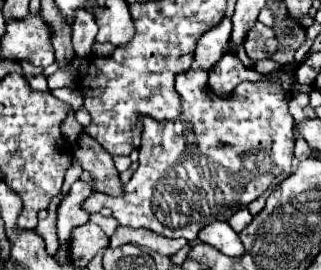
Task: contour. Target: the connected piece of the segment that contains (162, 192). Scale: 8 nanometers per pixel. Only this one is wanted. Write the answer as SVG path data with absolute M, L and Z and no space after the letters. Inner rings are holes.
M227 17L199 39L193 65L175 77L175 89L181 97L181 115L175 121L139 117L143 133L137 171L129 183L123 185L119 197L95 191L83 203L87 213L97 213L97 205L103 205L109 207L113 217L125 227L149 229L169 239L185 237L193 241L203 225L227 221L235 211L265 195L273 187L273 181L291 173L295 133L287 103L291 99L289 83L293 83L295 77L293 73L273 73L271 81L237 85L229 97L211 93L207 69L229 51L229 39L231 21ZM157 203L163 203L167 225L155 217L153 205Z

